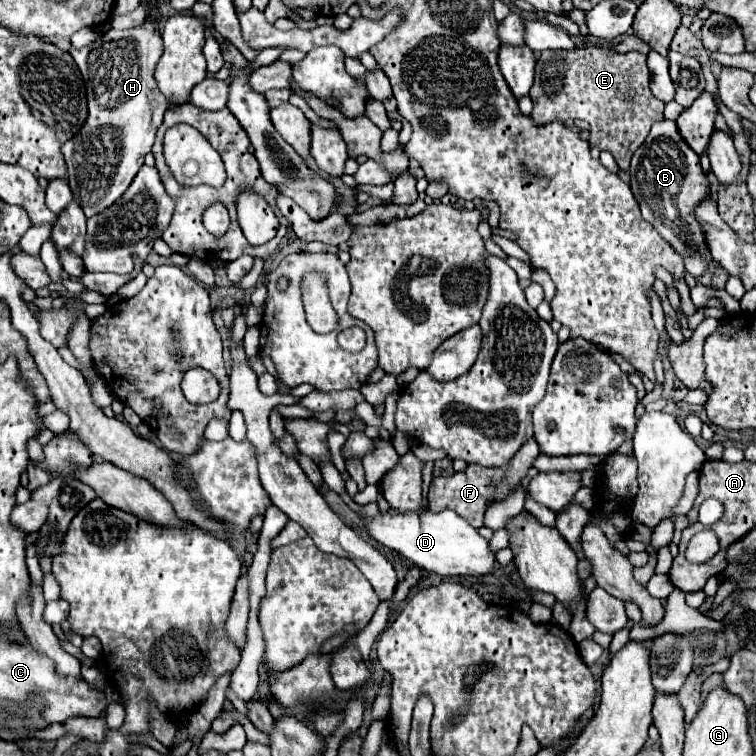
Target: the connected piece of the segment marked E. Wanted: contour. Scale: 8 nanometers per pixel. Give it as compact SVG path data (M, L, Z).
M600 45L576 51L542 51L536 61L530 99L534 103L530 117L536 125L556 119L586 121L590 125L588 143L612 153L622 171L630 167L630 157L642 145L650 127L664 119L664 101L656 99L648 87L646 57L638 51L618 53Z

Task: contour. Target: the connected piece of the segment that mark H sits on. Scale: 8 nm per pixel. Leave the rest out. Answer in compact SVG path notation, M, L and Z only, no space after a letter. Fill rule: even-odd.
M158 7L154 19L144 27L114 33L100 33L98 39L82 49L70 49L88 93L88 119L74 139L62 145L68 167L68 183L74 201L82 207L86 219L106 211L130 187L144 155L150 153L162 117L170 107L170 99L158 89L154 69L162 55L162 39L158 33Z

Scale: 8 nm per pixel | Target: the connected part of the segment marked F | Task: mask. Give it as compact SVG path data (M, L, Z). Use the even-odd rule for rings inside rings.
M530 439L524 443L524 447L512 457L512 461L506 467L486 469L480 465L468 465L468 469L464 473L454 473L450 477L434 477L434 481L430 485L430 493L428 493L428 501L430 501L428 507L430 507L430 511L442 511L444 507L448 507L448 509L456 511L460 517L464 517L472 527L480 529L486 507L490 503L504 501L520 485L522 477L526 477L528 469L532 467L532 463L538 455L540 455L538 443L534 439Z

